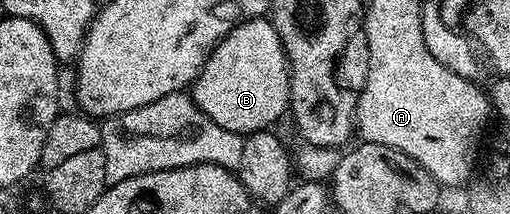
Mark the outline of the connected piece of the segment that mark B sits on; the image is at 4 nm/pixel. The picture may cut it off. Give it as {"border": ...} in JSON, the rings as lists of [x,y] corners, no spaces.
{"border":[[[266,17],[245,19],[240,25],[233,27],[214,46],[214,52],[202,66],[202,72],[192,84],[192,98],[204,113],[208,113],[208,117],[212,117],[212,121],[216,121],[216,125],[224,125],[224,129],[232,129],[240,136],[245,137],[251,131],[273,128],[273,123],[282,114],[287,114],[290,105],[290,63],[273,22]]]}

